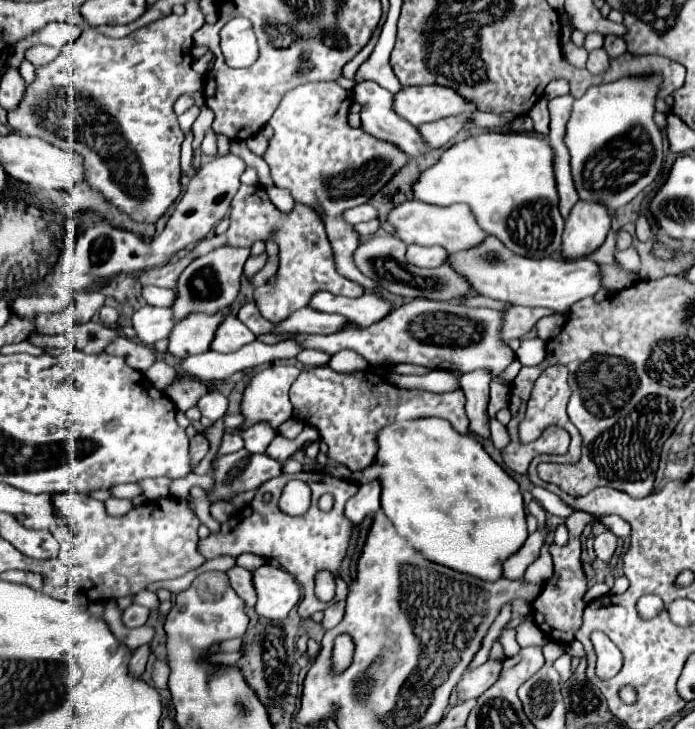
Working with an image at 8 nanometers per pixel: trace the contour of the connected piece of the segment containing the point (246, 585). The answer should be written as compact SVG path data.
M232 567L226 571L228 579L230 579L230 585L232 589L238 593L238 597L246 603L246 607L254 607L256 603L256 593L254 593L254 587L252 587L252 573L242 569L242 567Z

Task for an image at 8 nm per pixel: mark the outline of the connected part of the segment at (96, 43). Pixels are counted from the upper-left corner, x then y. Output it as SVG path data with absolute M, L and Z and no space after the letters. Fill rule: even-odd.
M190 1L184 15L178 17L172 13L122 39L84 31L52 63L36 69L36 81L26 89L20 107L8 113L8 123L22 135L40 137L56 147L80 153L84 157L88 187L104 195L110 205L118 207L132 221L156 223L182 191L180 145L184 133L178 127L172 105L180 95L202 89L202 75L192 69L190 53L192 33L202 25L204 15L200 13L198 1Z

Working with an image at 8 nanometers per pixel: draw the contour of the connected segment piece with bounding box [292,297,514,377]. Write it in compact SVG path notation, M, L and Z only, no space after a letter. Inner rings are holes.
M412 299L402 307L388 313L388 317L364 329L344 329L332 335L294 335L302 349L318 349L328 355L336 355L344 349L362 355L368 365L384 363L414 363L428 369L458 369L462 373L486 367L494 377L512 361L512 349L500 341L502 317L494 309L470 309L454 301L430 301Z

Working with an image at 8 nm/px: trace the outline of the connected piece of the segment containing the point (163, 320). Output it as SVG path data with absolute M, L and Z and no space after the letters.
M144 305L142 309L132 313L130 321L132 321L136 337L142 345L152 345L158 339L166 339L174 327L172 309L168 309L168 307Z

